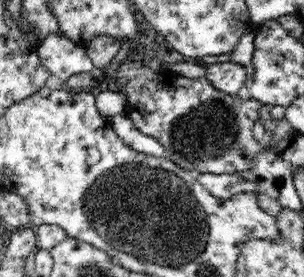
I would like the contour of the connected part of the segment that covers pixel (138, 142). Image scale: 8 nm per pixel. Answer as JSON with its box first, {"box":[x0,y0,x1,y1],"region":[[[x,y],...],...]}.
{"box":[112,113,166,158],"region":[[[125,113],[112,117],[112,125],[114,131],[120,136],[124,145],[154,157],[166,158],[164,146],[156,138],[144,134],[142,130],[138,130],[134,122],[126,116]]]}

